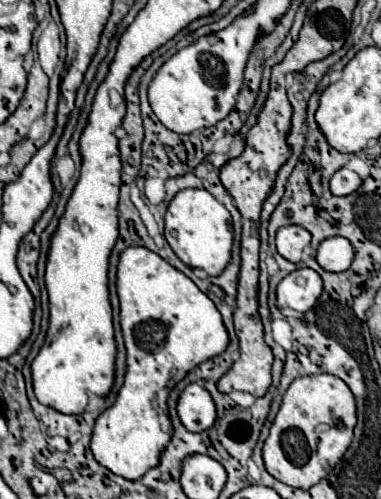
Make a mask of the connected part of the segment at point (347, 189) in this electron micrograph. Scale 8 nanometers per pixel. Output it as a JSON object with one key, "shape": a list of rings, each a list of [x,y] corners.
{"shape":[[[340,168],[330,180],[330,192],[334,196],[348,196],[348,194],[356,192],[360,188],[360,184],[362,184],[362,180],[356,172],[352,172],[348,168]]]}

